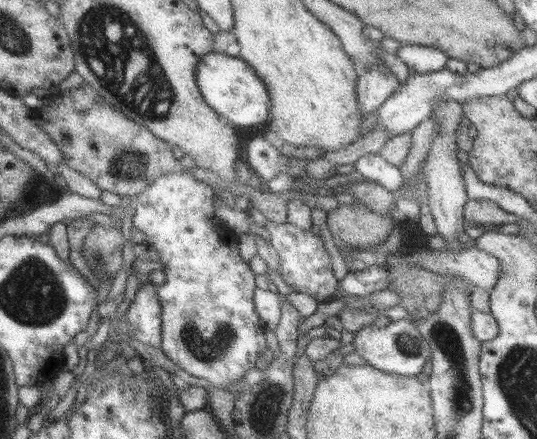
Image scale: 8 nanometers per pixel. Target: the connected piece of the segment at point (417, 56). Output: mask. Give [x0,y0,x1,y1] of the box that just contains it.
[397,44,449,74]

